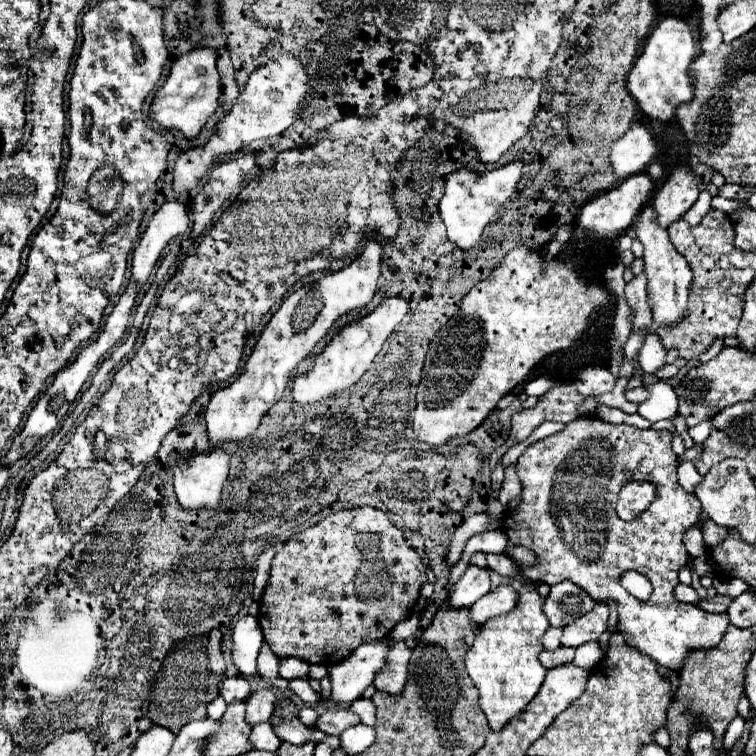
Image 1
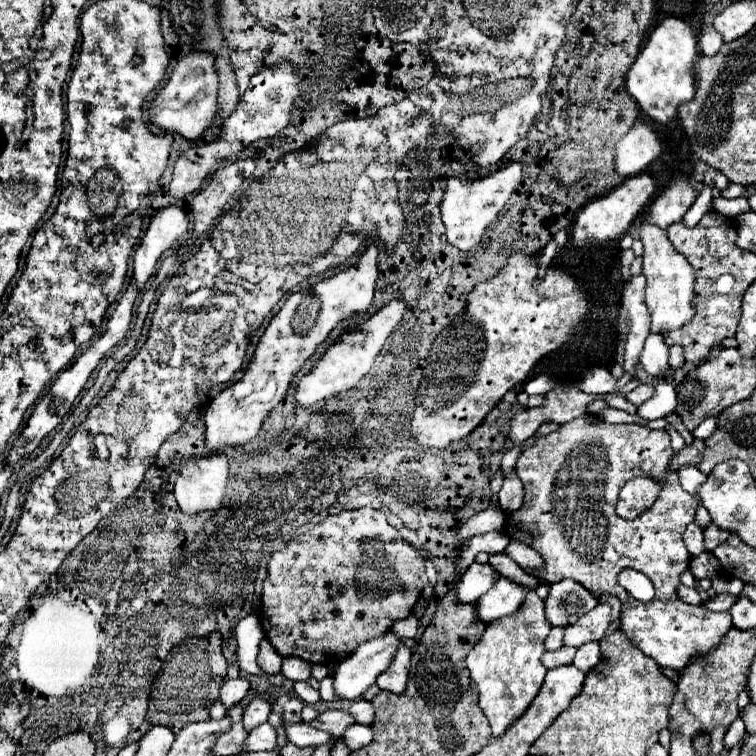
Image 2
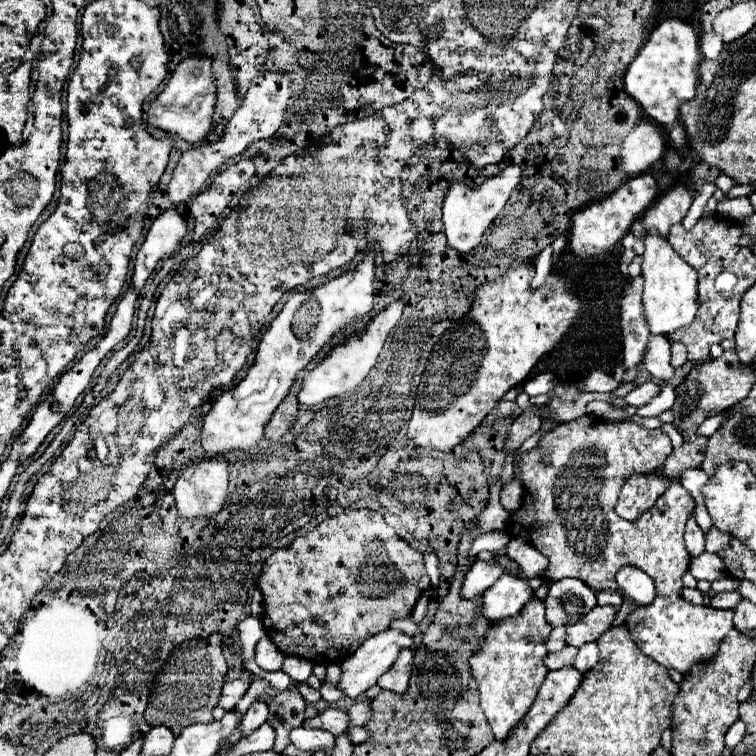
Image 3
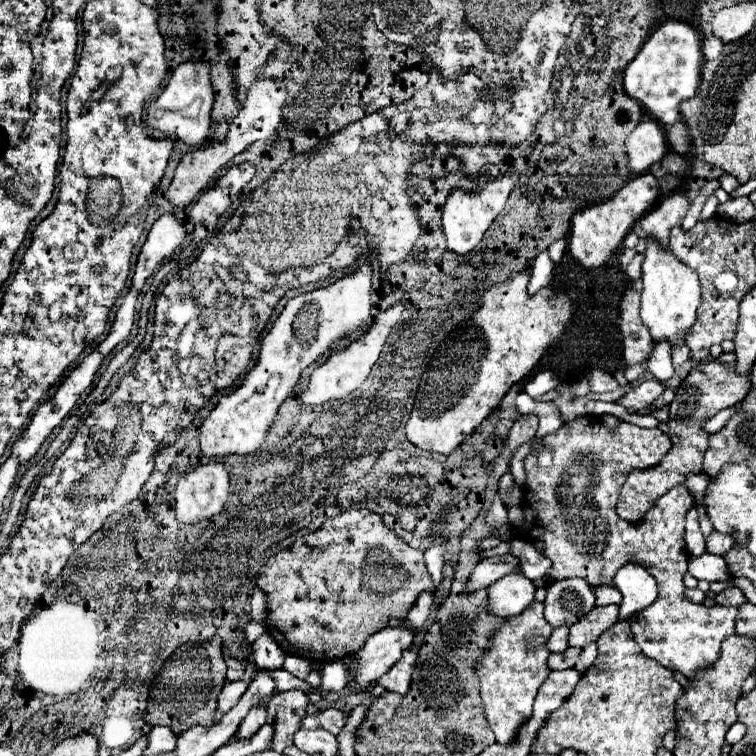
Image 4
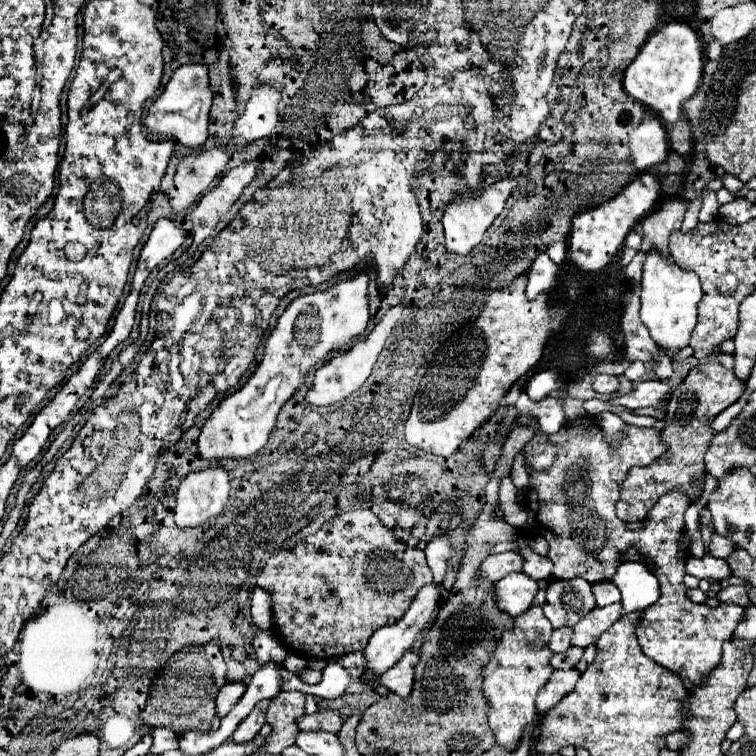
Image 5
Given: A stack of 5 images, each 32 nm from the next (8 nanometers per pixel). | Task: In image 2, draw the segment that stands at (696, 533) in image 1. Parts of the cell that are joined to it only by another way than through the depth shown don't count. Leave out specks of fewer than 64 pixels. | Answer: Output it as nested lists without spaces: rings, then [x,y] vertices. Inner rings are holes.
[[[690,522],[686,528],[686,548],[692,556],[698,556],[704,552],[704,532],[696,522]]]

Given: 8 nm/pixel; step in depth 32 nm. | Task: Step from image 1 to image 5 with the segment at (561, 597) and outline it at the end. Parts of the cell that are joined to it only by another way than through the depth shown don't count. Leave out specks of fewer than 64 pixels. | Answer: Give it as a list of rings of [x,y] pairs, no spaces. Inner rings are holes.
[[[584,578],[552,580],[542,608],[552,628],[562,628],[574,626],[578,620],[582,620],[592,608],[596,608],[596,602],[590,584]]]

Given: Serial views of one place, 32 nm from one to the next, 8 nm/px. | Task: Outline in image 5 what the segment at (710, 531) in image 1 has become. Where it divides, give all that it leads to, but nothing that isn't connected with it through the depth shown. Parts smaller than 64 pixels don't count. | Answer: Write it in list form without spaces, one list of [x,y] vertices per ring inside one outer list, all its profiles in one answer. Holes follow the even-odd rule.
[[[718,532],[712,534],[712,542],[710,542],[710,554],[716,556],[716,558],[722,558],[722,560],[728,560],[728,556],[736,550],[736,546],[732,544],[732,540],[720,536]]]

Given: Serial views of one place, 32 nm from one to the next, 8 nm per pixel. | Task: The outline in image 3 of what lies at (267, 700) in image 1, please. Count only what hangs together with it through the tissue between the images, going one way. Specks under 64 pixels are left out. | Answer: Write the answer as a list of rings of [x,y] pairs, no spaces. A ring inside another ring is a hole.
[[[264,702],[252,704],[250,712],[242,720],[242,736],[250,736],[256,728],[260,728],[268,718],[268,706]]]

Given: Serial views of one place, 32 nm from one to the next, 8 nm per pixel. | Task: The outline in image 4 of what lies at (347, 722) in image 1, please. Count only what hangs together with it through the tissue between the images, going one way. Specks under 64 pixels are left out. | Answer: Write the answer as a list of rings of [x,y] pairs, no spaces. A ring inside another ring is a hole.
[[[330,708],[330,710],[320,710],[320,712],[312,714],[312,716],[304,716],[300,728],[304,728],[304,730],[324,728],[324,730],[328,730],[332,734],[338,734],[344,724],[346,724],[346,716],[340,710]]]

